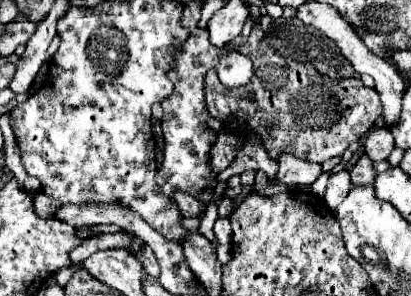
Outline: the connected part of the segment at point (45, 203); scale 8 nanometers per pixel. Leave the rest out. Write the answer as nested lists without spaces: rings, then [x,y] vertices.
[[[44,193],[34,195],[34,209],[42,219],[52,219],[50,213],[54,213],[54,209],[58,209],[58,207],[60,207],[60,203],[50,197],[44,197]]]

